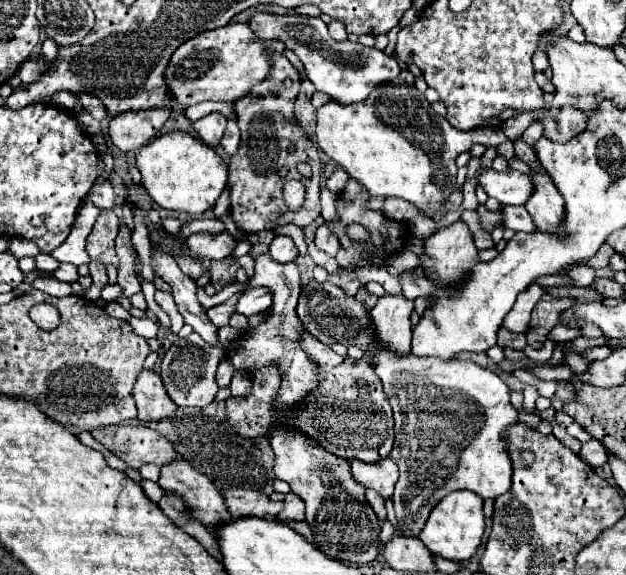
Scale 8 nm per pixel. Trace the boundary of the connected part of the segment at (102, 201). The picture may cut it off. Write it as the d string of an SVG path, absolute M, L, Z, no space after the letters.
M98 178L86 198L96 204L98 208L112 208L116 200L112 182Z

